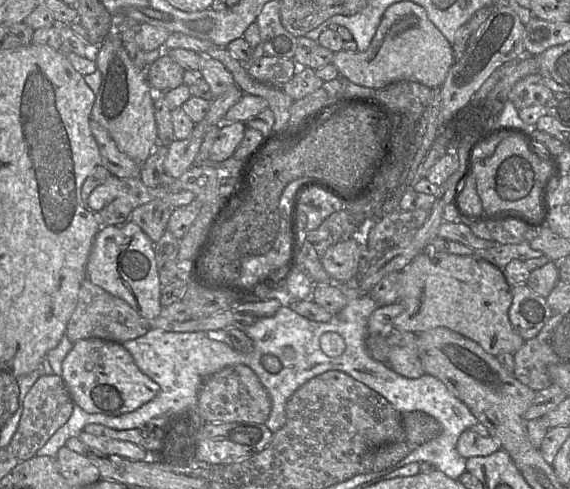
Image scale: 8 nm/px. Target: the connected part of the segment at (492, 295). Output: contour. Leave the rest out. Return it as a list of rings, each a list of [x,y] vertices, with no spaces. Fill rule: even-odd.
[[[424,252],[418,254],[400,271],[398,303],[404,306],[404,311],[394,319],[394,331],[417,334],[436,327],[446,327],[472,339],[493,356],[501,353],[514,355],[525,340],[513,330],[509,321],[508,311],[515,284],[505,271],[506,264],[507,262],[496,262],[493,256],[461,256],[448,252],[438,252],[433,257]]]

